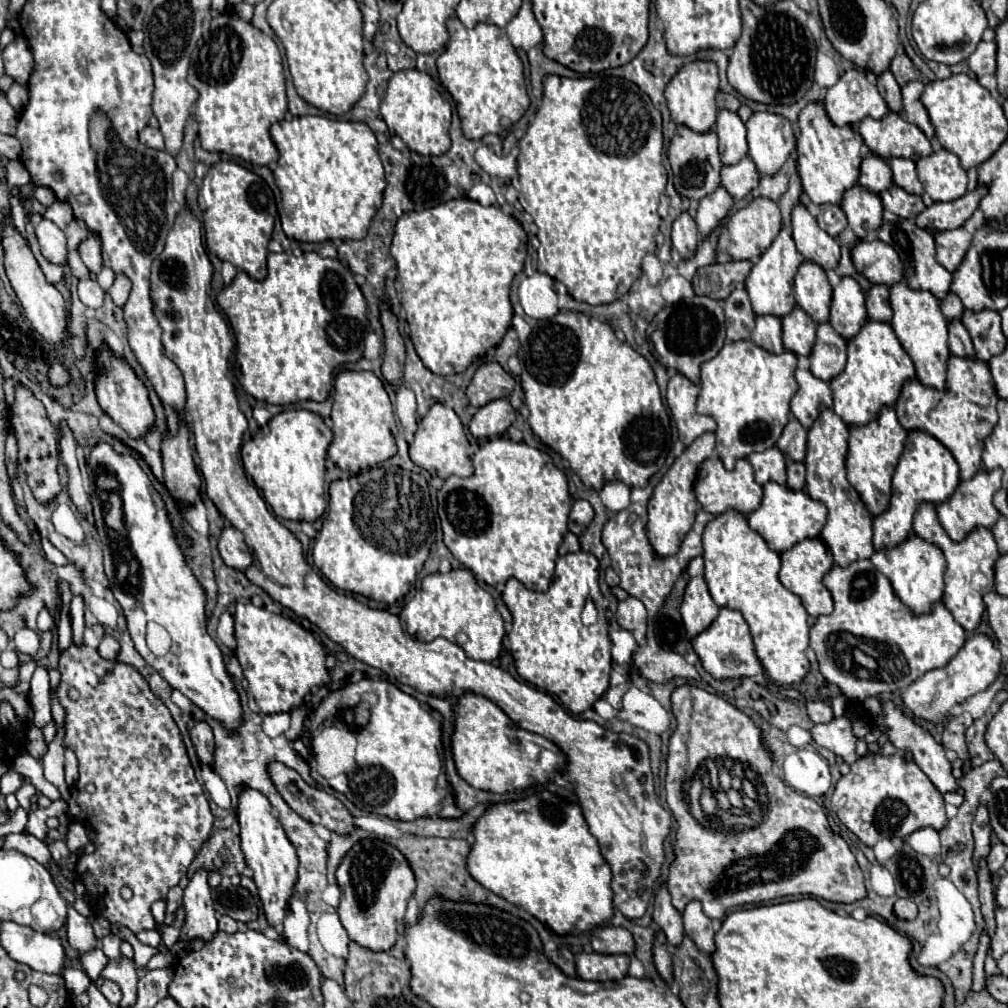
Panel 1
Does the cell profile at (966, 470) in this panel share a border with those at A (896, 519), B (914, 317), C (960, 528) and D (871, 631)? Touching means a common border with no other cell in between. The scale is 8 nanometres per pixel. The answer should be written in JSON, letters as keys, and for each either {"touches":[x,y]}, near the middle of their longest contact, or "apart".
{"A":{"touches":[943,446]},"B":{"touches":[936,388]},"C":{"touches":[972,476]},"D":"apart"}

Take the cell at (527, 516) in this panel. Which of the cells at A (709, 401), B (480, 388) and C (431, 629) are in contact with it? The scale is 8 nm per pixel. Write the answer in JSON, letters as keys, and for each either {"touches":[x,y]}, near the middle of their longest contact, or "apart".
{"A":"apart","B":"apart","C":{"touches":[472,573]}}

